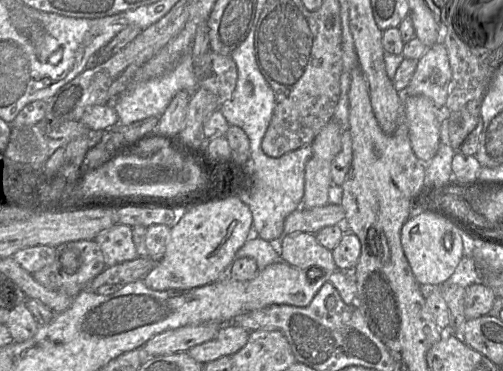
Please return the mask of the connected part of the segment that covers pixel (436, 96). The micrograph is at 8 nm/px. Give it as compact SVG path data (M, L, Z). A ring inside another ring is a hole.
M445 42L428 47L418 60L416 70L404 92L405 95L423 95L430 98L437 107L444 109L448 97L452 71Z

